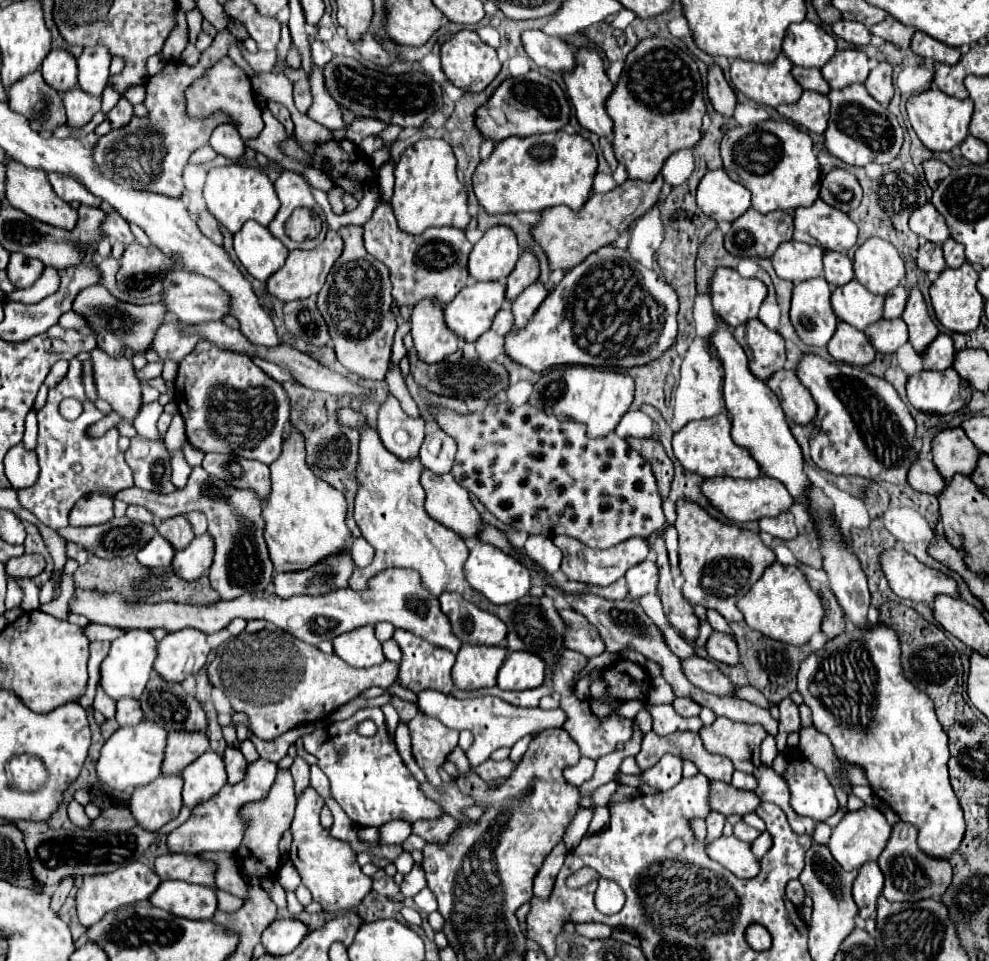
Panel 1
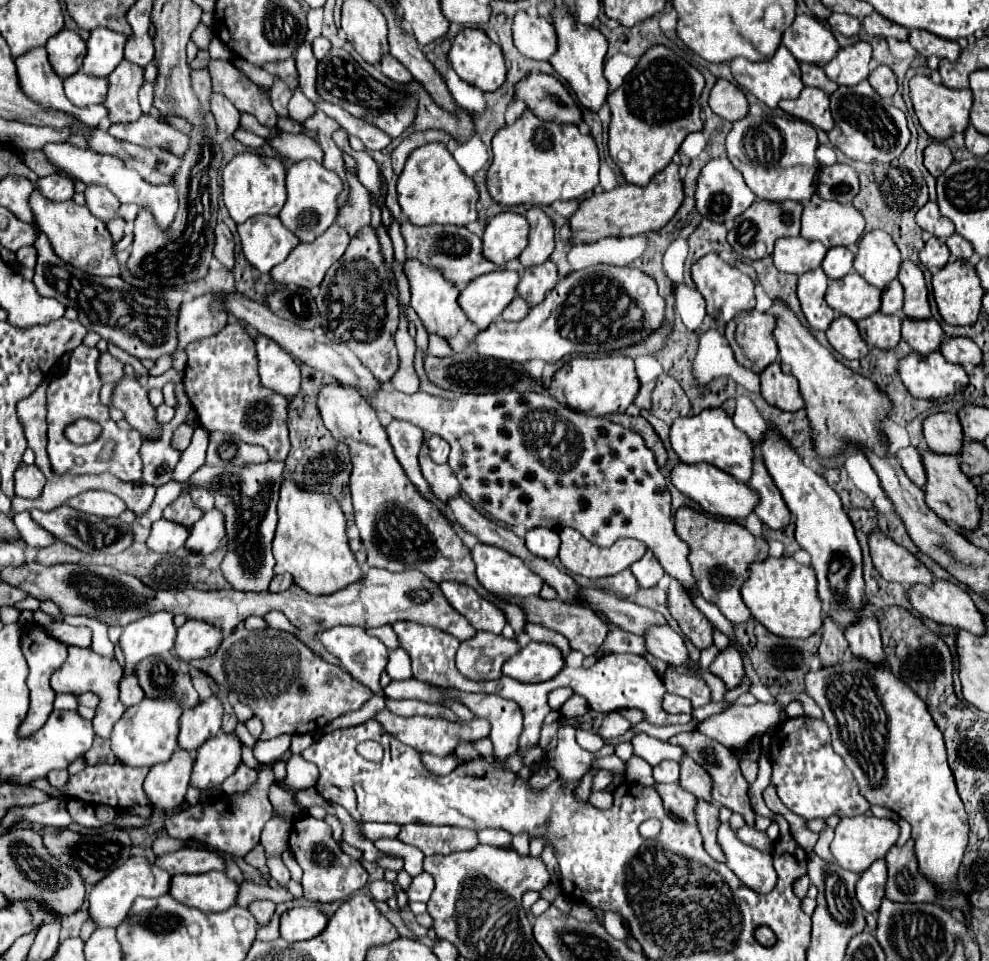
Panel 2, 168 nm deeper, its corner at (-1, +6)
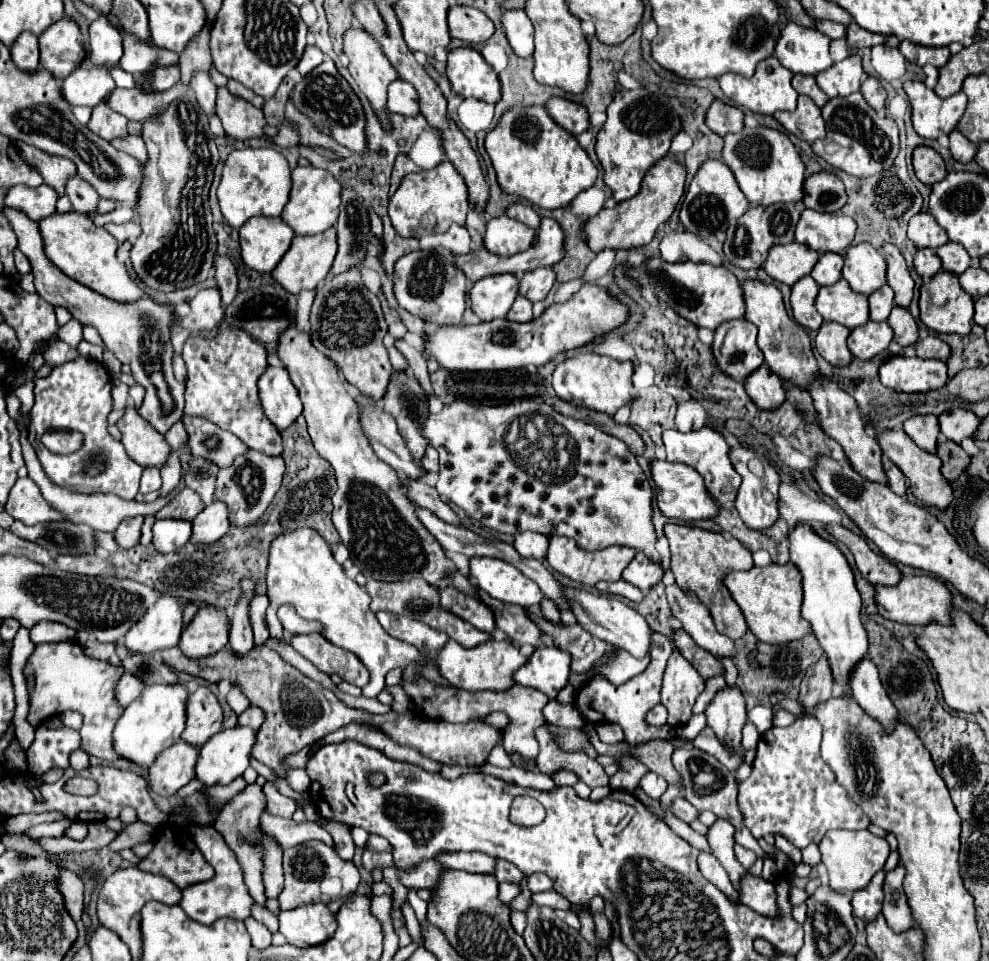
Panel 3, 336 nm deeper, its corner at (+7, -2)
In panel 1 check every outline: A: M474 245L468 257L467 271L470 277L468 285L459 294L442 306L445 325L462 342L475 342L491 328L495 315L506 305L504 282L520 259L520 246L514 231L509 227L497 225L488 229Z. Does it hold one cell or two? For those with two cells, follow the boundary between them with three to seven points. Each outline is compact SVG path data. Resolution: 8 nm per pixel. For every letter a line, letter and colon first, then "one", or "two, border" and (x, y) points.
A: two, border (471, 281), (500, 281), (502, 283)

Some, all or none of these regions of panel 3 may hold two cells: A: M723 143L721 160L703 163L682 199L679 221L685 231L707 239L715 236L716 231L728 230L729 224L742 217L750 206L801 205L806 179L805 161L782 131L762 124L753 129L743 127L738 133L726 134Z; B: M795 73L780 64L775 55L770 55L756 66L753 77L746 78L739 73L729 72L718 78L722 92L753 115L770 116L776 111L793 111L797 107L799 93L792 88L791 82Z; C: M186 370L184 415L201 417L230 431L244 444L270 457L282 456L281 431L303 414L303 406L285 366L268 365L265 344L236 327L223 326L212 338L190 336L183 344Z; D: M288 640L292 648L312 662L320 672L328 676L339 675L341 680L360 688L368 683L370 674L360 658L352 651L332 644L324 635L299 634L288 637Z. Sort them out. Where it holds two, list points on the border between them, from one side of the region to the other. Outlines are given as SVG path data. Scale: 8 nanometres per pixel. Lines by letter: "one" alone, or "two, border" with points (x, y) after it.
A: two, border (721, 160), (729, 168), (741, 192), (751, 205)
B: one
C: two, border (268, 365), (256, 381), (258, 398), (263, 413), (280, 432)
D: one

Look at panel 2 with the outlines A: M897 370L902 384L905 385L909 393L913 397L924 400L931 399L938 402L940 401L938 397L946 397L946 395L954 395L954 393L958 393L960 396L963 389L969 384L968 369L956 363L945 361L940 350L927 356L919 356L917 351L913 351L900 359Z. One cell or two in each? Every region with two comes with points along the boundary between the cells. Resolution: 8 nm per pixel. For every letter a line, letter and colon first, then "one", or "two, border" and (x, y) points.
A: one

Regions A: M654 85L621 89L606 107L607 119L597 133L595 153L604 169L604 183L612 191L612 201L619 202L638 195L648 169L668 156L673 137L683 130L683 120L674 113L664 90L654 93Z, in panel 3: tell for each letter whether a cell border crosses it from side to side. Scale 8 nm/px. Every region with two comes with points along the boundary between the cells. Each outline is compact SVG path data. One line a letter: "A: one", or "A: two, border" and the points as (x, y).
A: one

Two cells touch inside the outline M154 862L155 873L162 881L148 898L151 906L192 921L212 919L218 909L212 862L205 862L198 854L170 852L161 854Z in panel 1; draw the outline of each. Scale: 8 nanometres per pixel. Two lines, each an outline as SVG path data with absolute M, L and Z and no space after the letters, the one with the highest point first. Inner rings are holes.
M166 853L155 859L154 870L161 880L179 880L215 888L212 862L205 862L198 854Z
M162 880L148 900L151 906L192 921L210 920L218 909L214 888L179 880Z

